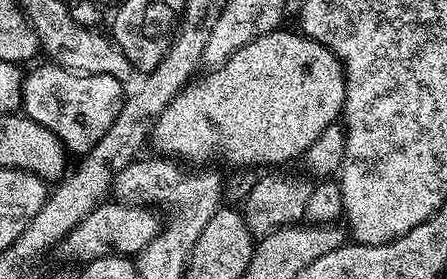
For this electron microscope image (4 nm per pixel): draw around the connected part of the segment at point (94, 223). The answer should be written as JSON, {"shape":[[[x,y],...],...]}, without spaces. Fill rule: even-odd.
{"shape":[[[102,202],[97,205],[75,230],[71,230],[62,238],[59,253],[65,260],[81,260],[88,262],[95,258],[108,256],[136,257],[151,241],[160,234],[163,220],[152,207],[139,204],[122,204],[120,202]]]}

